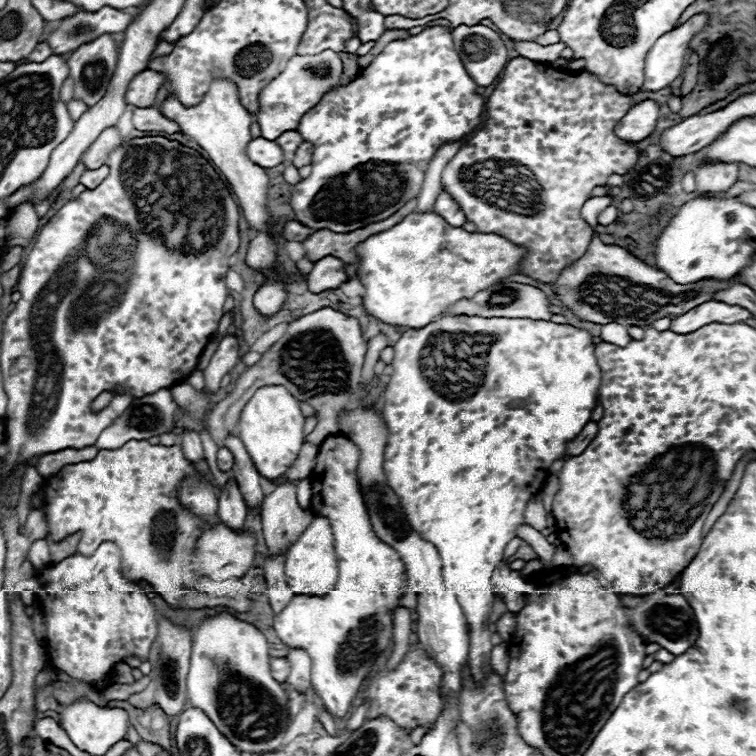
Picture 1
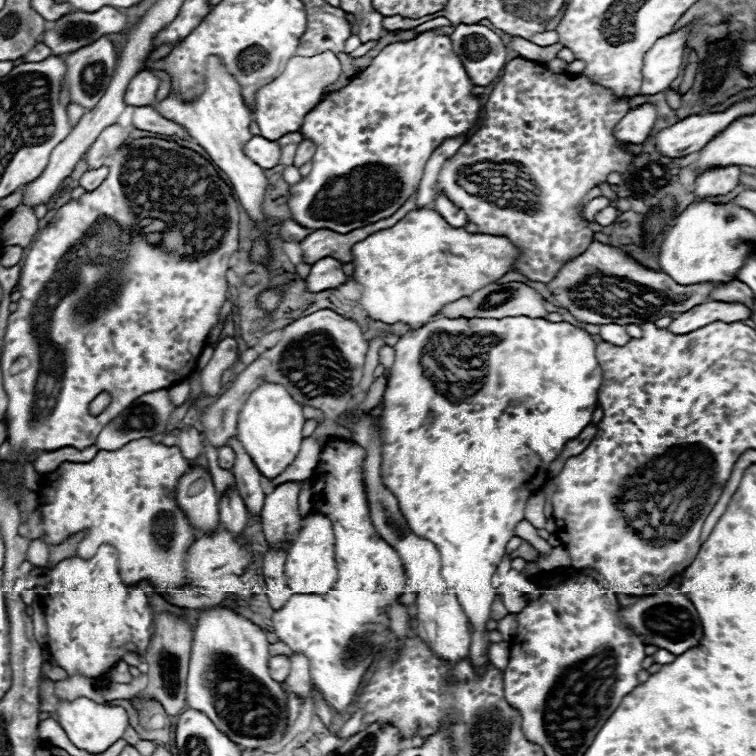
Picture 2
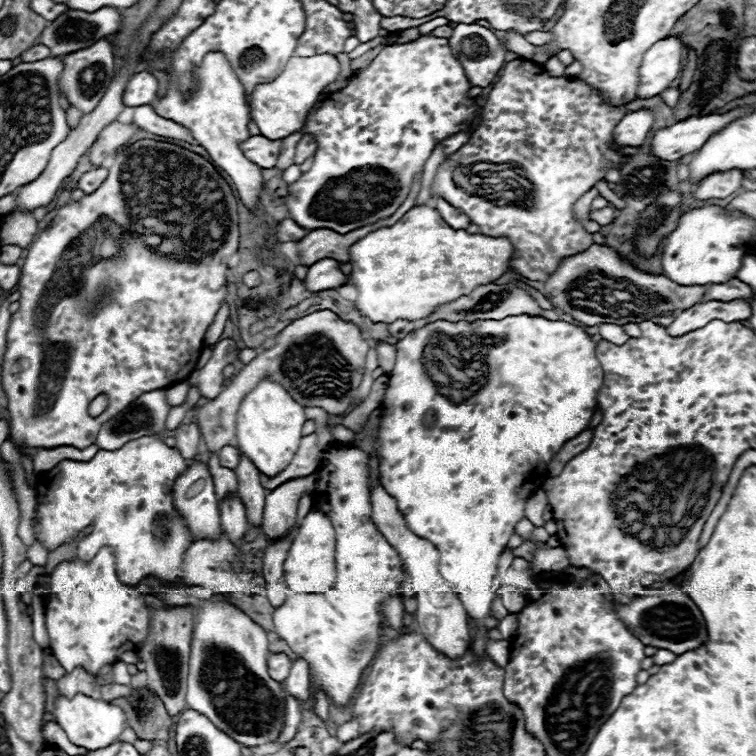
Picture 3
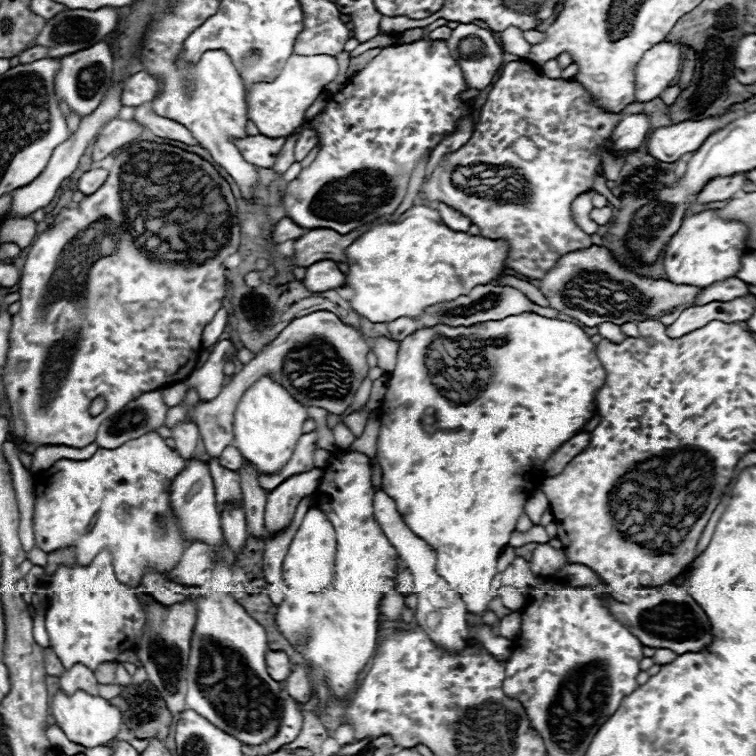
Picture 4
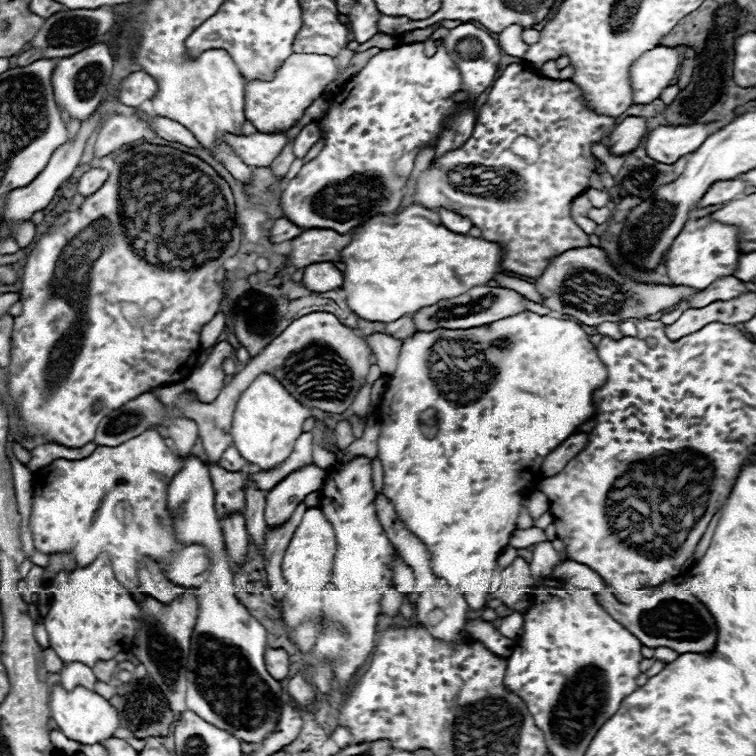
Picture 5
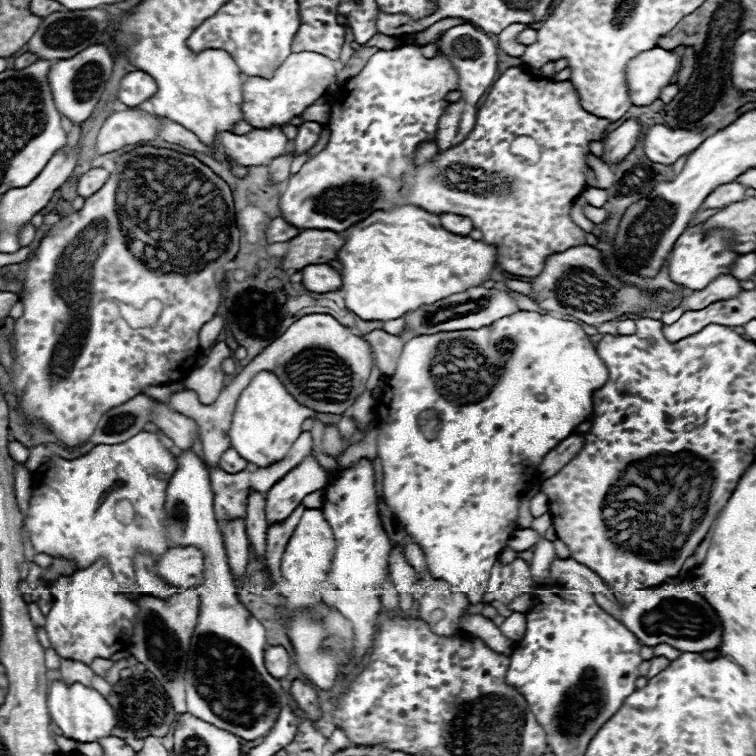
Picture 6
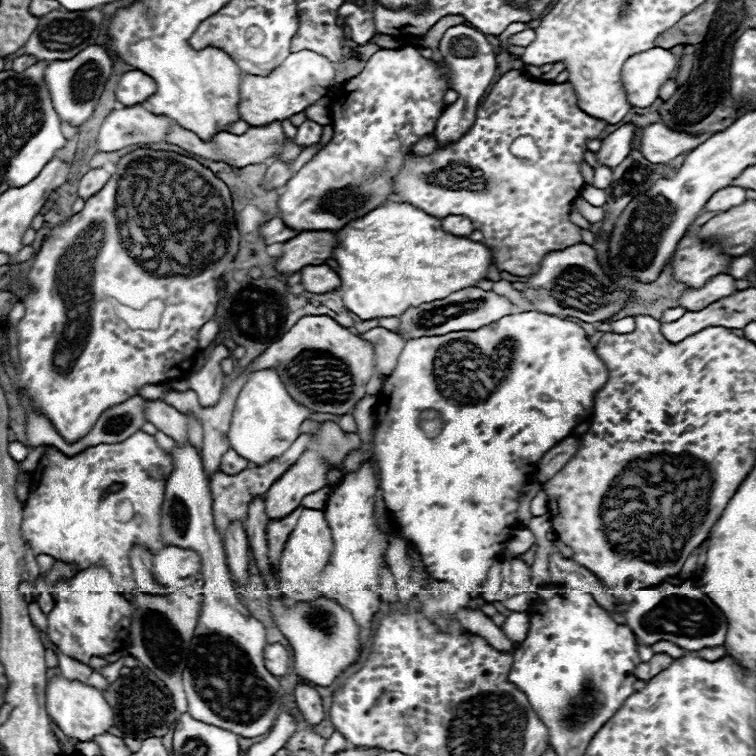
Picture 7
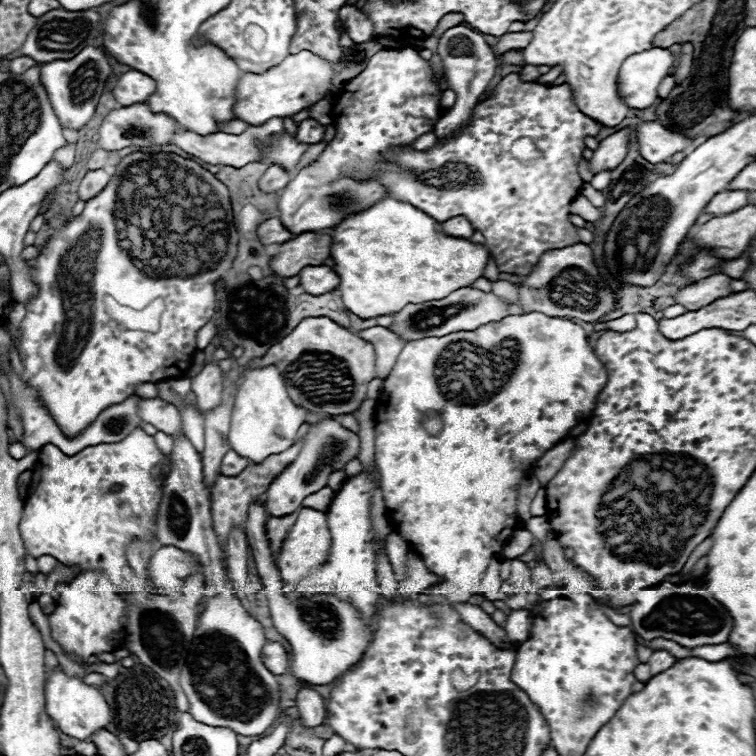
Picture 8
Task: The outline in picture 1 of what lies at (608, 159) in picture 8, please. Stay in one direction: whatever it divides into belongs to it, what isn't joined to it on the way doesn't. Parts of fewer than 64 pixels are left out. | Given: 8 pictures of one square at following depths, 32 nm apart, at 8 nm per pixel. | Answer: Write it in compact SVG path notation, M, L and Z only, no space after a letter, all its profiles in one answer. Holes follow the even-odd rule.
M652 100L640 102L628 110L628 114L616 124L614 132L620 140L642 142L648 138L658 120L658 104Z

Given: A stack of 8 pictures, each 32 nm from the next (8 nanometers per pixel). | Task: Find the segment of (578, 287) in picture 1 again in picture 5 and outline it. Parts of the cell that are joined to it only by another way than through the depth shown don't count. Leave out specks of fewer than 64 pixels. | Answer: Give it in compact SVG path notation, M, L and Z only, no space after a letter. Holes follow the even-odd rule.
M596 246L572 248L556 256L550 262L550 266L544 270L544 274L536 278L534 286L544 300L542 306L556 310L560 314L570 314L588 326L598 326L602 322L624 322L630 318L642 320L648 314L656 314L658 310L668 310L670 306L688 300L696 292L694 288L684 288L684 286L668 288L668 286L638 284L618 274L606 260L604 250Z

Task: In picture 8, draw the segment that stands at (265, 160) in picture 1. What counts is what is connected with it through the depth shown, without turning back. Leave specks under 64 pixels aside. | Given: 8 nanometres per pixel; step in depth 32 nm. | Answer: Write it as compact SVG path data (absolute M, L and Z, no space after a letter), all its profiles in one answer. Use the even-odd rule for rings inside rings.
M272 118L268 122L264 122L262 126L248 126L248 130L244 134L224 134L224 132L216 132L212 136L200 136L196 132L180 132L174 136L174 144L178 148L182 148L184 152L192 154L194 158L202 160L202 162L208 162L212 166L234 166L234 168L242 168L246 166L248 162L260 162L262 158L262 148L260 148L260 142L264 142L268 136L272 134L280 134L284 130L284 118Z

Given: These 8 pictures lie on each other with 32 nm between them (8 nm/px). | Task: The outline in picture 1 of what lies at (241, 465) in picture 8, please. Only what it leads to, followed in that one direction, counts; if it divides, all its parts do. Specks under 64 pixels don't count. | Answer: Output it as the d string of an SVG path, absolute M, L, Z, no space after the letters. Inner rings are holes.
M222 446L222 448L218 450L218 468L224 470L224 472L230 472L232 466L234 466L234 456L232 456L232 452Z

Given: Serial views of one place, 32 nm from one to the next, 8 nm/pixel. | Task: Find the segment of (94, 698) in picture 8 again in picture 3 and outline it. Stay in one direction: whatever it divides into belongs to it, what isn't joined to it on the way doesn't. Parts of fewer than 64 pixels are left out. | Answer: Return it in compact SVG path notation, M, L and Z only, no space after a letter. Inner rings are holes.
M76 694L74 698L58 696L54 702L54 720L56 724L66 732L70 742L76 746L82 746L86 750L96 750L96 748L106 748L112 742L118 740L120 732L126 728L126 716L122 708L108 704L106 700L94 700L84 694Z

